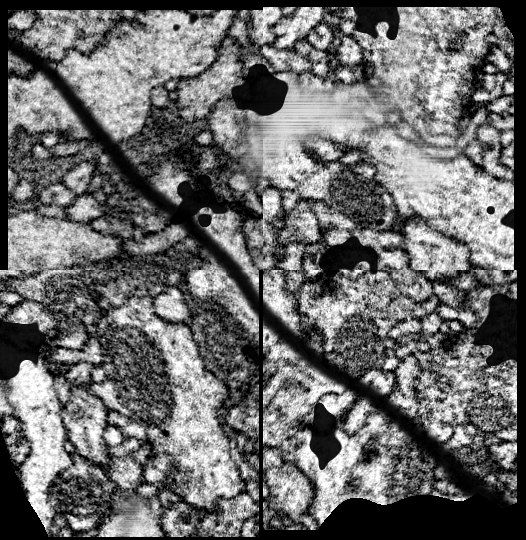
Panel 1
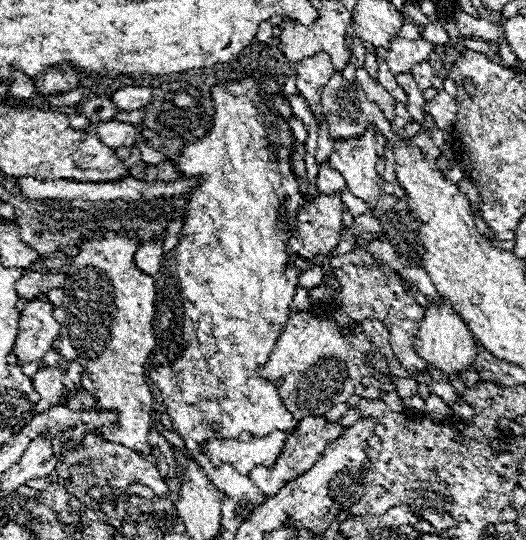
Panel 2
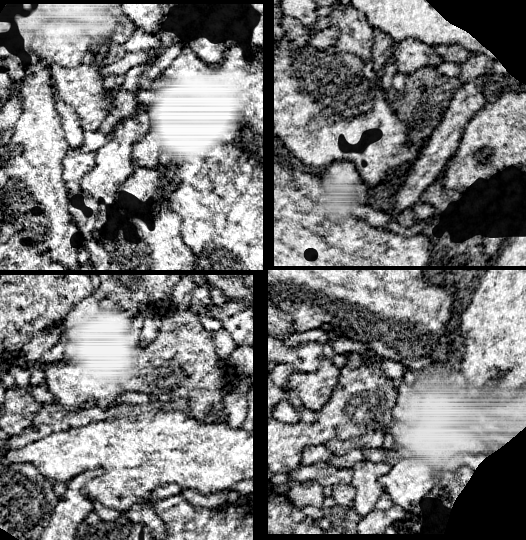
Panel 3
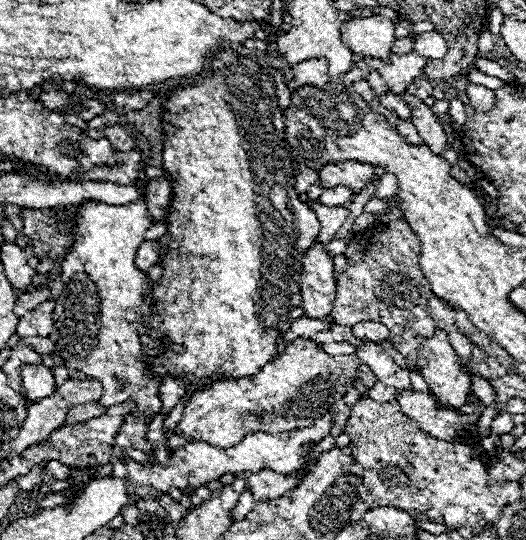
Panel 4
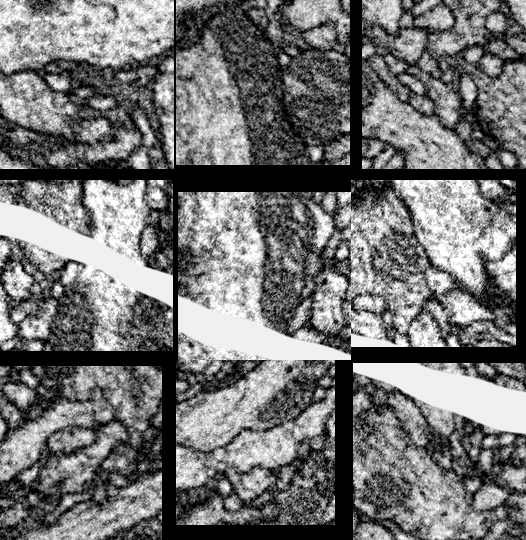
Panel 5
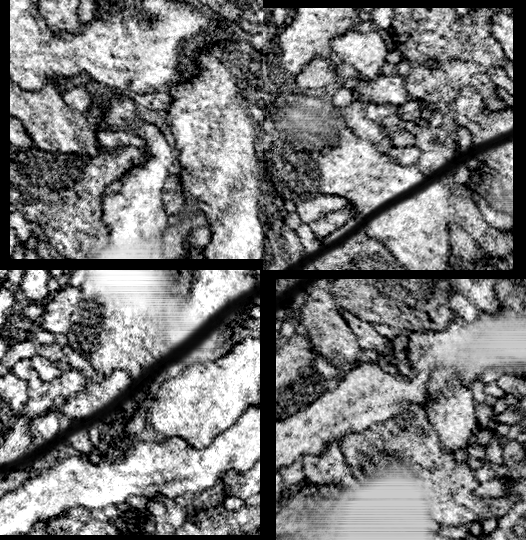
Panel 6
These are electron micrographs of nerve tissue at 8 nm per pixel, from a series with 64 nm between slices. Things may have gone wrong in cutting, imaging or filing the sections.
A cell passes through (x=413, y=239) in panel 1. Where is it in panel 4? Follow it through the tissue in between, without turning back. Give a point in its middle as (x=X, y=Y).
(x=438, y=361)

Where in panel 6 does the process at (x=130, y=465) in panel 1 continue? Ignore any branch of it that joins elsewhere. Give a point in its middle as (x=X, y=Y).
(x=47, y=372)

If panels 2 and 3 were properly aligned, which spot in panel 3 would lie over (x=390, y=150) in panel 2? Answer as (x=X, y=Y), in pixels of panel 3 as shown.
(x=305, y=427)

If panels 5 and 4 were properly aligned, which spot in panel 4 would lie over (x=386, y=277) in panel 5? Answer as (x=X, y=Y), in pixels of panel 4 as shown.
(x=390, y=308)

